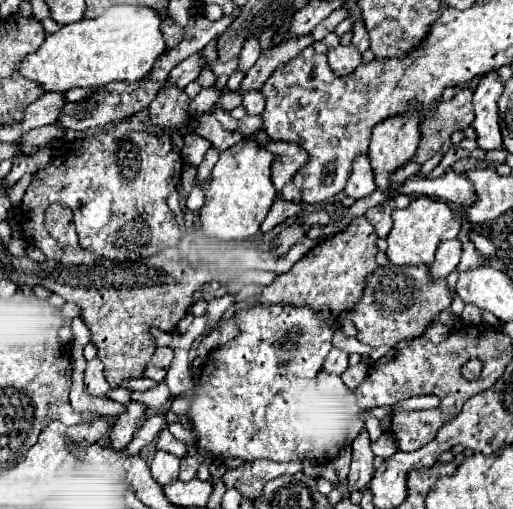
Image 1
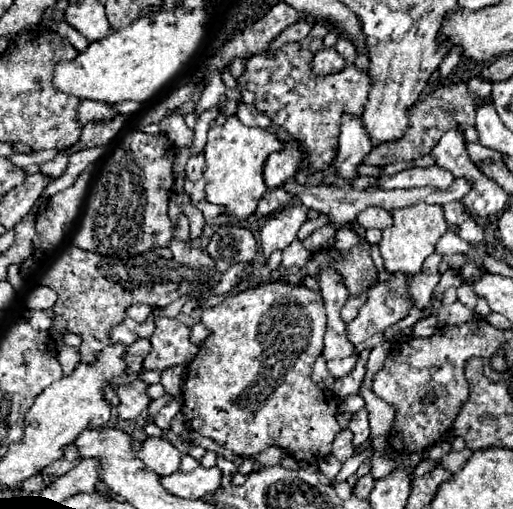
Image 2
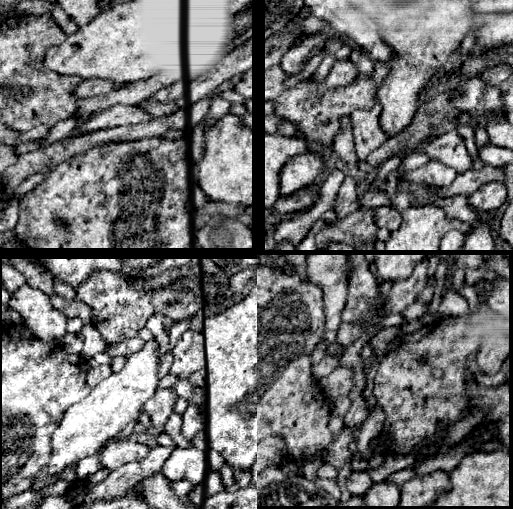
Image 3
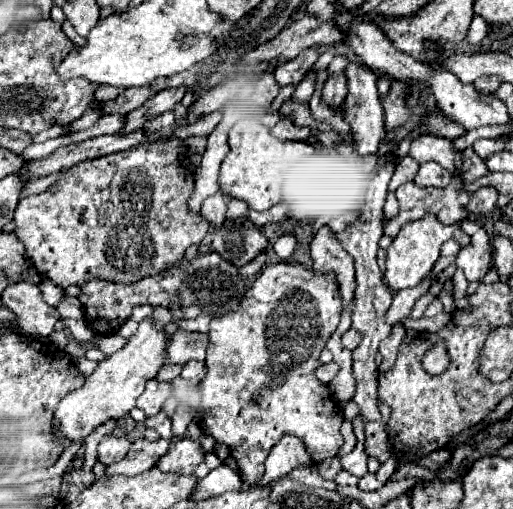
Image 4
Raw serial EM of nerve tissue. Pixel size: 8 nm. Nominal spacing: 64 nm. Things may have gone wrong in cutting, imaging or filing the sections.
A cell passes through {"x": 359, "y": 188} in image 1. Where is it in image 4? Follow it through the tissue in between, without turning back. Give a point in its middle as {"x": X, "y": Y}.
{"x": 364, "y": 115}

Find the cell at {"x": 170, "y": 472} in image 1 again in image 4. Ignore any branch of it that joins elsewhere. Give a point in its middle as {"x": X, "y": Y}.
{"x": 185, "y": 456}

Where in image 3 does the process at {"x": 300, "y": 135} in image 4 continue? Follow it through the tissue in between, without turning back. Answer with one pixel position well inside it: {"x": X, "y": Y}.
{"x": 272, "y": 124}

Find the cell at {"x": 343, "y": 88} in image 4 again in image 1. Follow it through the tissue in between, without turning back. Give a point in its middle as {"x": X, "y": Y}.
{"x": 343, "y": 60}

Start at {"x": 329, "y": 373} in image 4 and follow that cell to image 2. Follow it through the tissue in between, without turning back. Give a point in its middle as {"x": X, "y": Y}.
{"x": 340, "y": 368}

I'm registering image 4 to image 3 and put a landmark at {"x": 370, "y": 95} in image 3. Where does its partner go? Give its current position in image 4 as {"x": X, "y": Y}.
{"x": 368, "y": 100}

